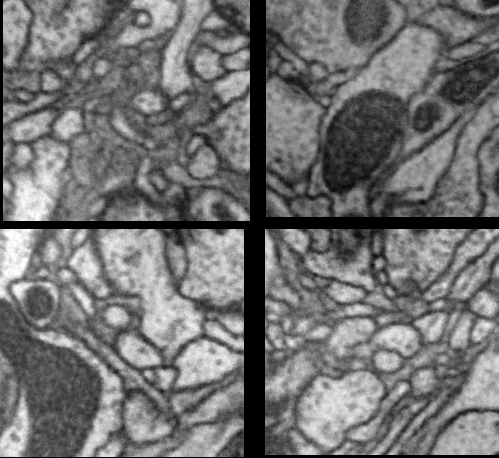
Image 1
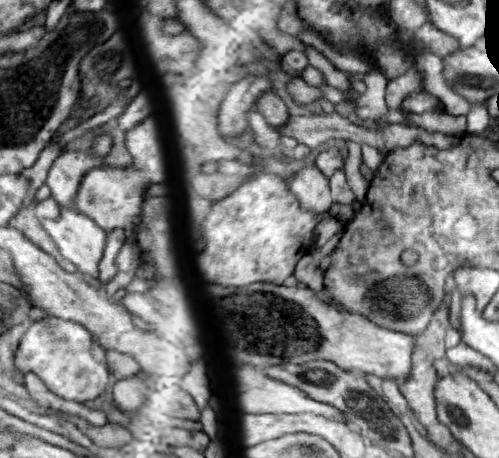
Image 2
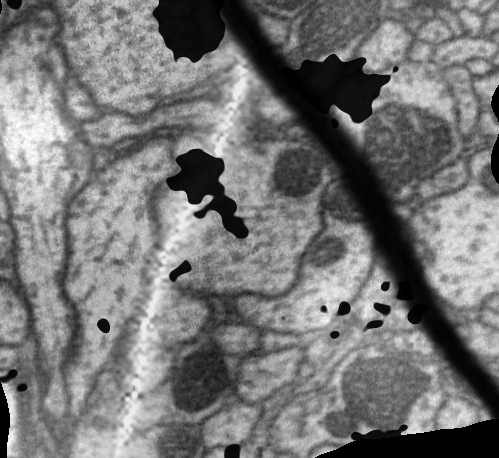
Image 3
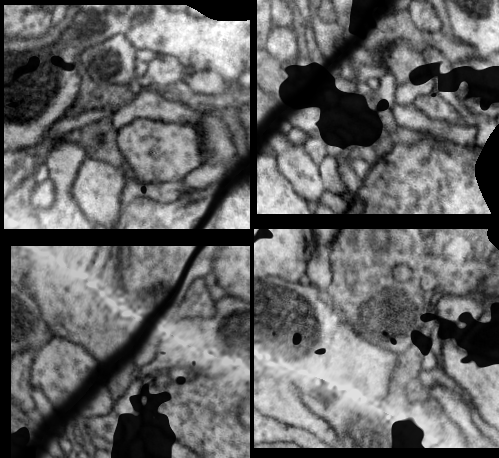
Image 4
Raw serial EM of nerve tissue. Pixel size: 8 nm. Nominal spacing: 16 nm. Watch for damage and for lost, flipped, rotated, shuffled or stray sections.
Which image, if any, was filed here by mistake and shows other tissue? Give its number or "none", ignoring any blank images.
3

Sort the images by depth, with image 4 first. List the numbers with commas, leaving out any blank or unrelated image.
4, 2, 1

